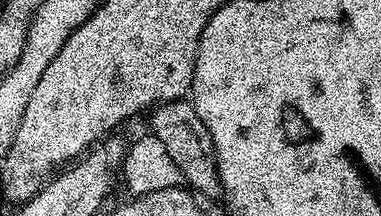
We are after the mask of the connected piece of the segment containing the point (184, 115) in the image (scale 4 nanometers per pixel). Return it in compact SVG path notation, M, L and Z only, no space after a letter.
M187 99L170 100L166 104L159 105L152 114L151 135L156 136L166 146L170 158L174 158L174 163L178 165L178 170L184 176L184 184L201 197L219 197L222 189L220 175L216 169L214 142L206 122L198 118L194 106Z

